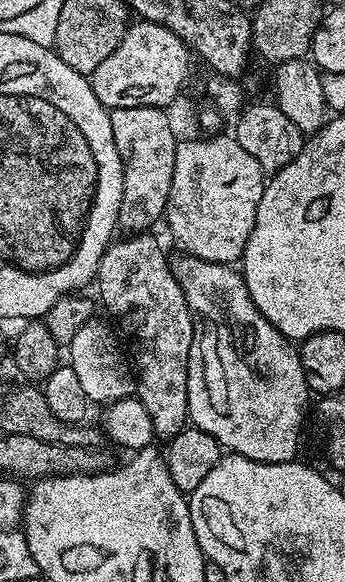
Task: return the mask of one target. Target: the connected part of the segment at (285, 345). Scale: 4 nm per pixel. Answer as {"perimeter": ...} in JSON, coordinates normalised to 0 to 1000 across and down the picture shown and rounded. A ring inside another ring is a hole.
{"perimeter":[[[542,436],[516,442],[496,448],[496,464],[545,517],[559,546],[557,596],[545,619],[542,716],[554,730],[603,742],[646,771],[672,773],[719,790],[774,801],[849,792],[861,785],[864,753],[899,682],[872,603],[742,529],[716,488],[687,462]]]}

